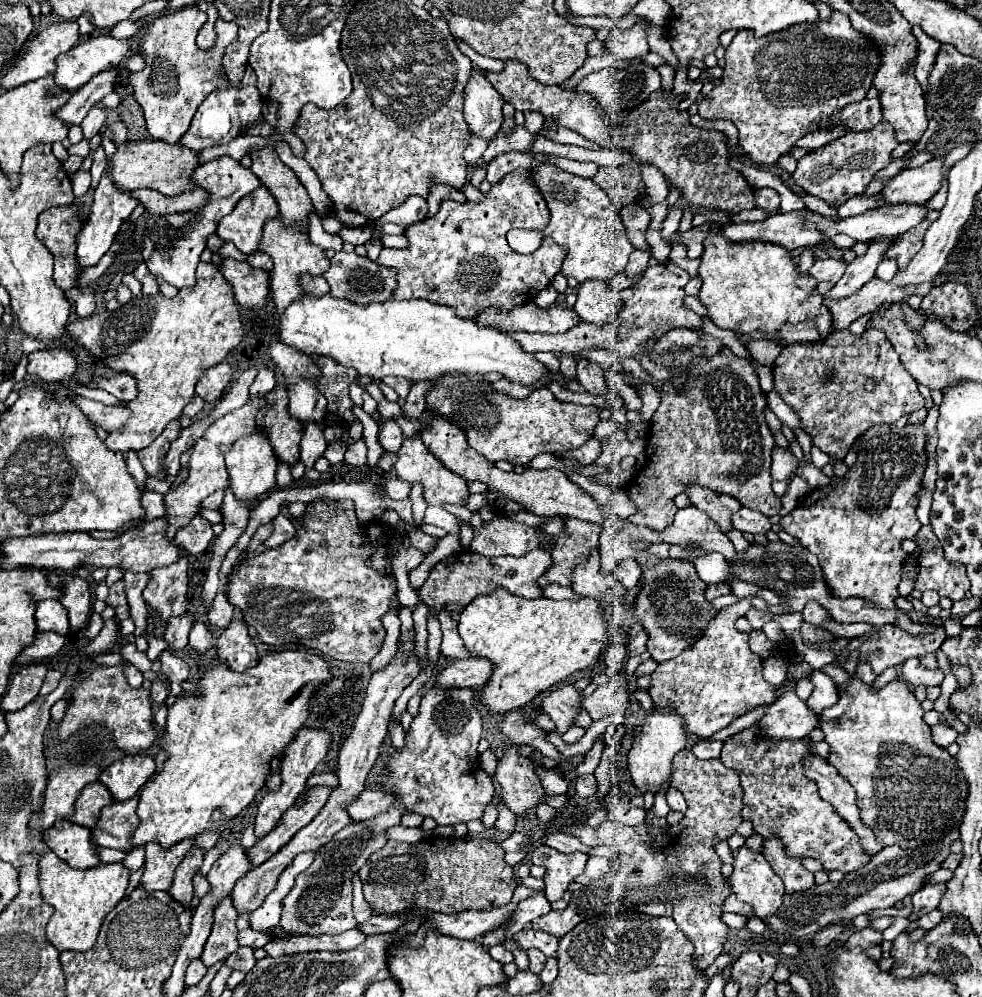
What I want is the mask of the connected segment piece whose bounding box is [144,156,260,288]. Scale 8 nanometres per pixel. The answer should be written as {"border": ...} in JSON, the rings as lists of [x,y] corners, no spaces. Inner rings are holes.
{"border":[[[222,156],[222,158],[214,158],[202,166],[198,166],[192,172],[192,182],[196,188],[202,188],[208,192],[208,198],[204,202],[202,208],[196,208],[192,212],[184,212],[184,214],[174,214],[174,216],[164,216],[160,218],[154,226],[154,252],[146,262],[148,270],[152,274],[162,276],[168,284],[176,286],[176,288],[184,288],[184,286],[192,286],[196,284],[196,266],[200,262],[200,254],[206,250],[206,240],[210,234],[216,232],[218,220],[226,214],[232,212],[232,208],[236,206],[236,202],[250,194],[256,186],[260,186],[260,180],[252,174],[250,168],[244,168],[242,164],[238,164],[234,158],[230,156]],[[166,248],[172,248],[172,252],[164,258],[162,252]]]}

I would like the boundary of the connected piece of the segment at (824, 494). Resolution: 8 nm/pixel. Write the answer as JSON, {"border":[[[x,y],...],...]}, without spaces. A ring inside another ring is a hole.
{"border":[[[906,424],[904,428],[892,426],[888,432],[872,436],[858,448],[856,464],[846,472],[840,484],[830,484],[824,488],[814,488],[808,496],[800,500],[800,506],[794,508],[788,516],[780,520],[780,528],[794,536],[800,546],[818,556],[824,570],[826,582],[834,596],[848,598],[860,596],[881,608],[897,609],[894,598],[898,594],[898,582],[902,578],[902,566],[906,562],[906,552],[902,550],[902,540],[916,540],[920,522],[916,518],[916,492],[924,478],[928,466],[926,454],[928,434],[924,424]]]}

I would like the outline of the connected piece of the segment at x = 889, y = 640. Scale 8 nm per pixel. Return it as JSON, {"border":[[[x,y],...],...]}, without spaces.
{"border":[[[890,624],[884,626],[884,628],[876,628],[876,630],[878,630],[878,634],[870,634],[870,636],[862,636],[862,638],[852,638],[848,642],[846,650],[842,654],[838,654],[838,664],[842,666],[852,650],[860,650],[860,654],[862,654],[860,662],[870,662],[872,670],[876,674],[882,674],[886,668],[898,666],[898,664],[902,664],[904,660],[908,660],[912,656],[922,656],[922,654],[928,654],[928,652],[936,652],[942,646],[944,638],[946,638],[942,626],[936,626],[936,632],[934,634],[926,634],[926,636],[912,636],[912,634],[908,634],[908,632],[900,630],[900,628],[894,628]]]}

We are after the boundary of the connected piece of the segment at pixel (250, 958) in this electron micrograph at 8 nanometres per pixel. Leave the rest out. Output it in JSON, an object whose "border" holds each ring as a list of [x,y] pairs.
{"border":[[[238,948],[226,960],[226,966],[234,968],[234,970],[242,970],[242,972],[248,972],[254,964],[256,964],[256,958],[254,958],[254,950],[252,948]]]}

